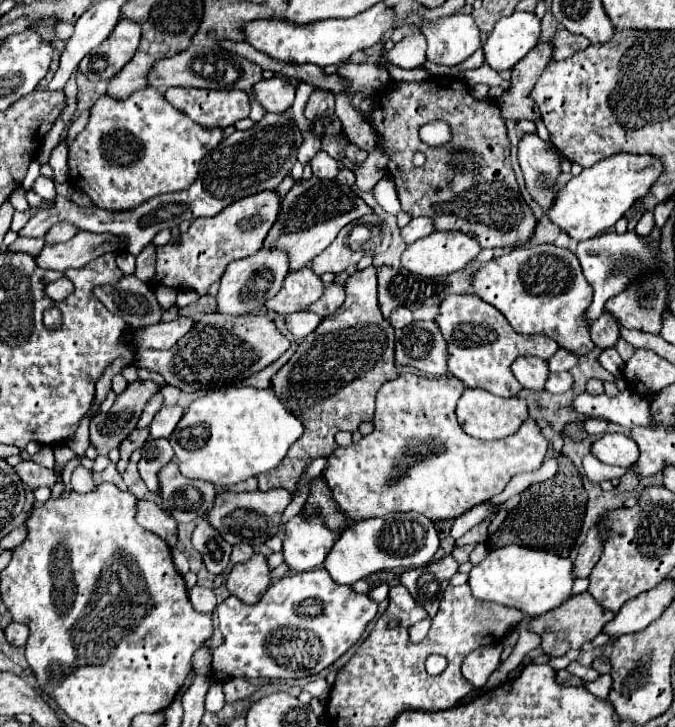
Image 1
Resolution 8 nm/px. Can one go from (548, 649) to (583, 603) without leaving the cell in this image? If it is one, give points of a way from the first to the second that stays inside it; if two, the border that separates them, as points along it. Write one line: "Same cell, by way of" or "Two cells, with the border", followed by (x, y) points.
Same cell, by way of (563, 627)

